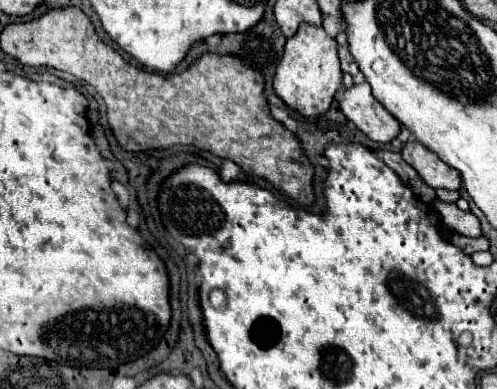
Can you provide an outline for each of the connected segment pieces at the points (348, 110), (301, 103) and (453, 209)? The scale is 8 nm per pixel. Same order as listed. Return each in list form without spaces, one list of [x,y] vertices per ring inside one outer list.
[[[367,82],[341,90],[339,106],[367,138],[379,144],[389,144],[401,132],[401,124],[373,98]]]
[[[301,24],[297,34],[285,44],[285,54],[277,66],[273,88],[277,96],[303,116],[325,114],[333,102],[335,92],[343,86],[343,72],[339,68],[337,44],[319,26]]]
[[[439,200],[435,202],[435,208],[439,210],[439,214],[443,216],[443,222],[451,230],[455,230],[463,236],[471,236],[471,238],[481,236],[481,226],[479,226],[479,220],[473,212],[463,212],[455,204],[445,204],[445,202],[439,202]]]

